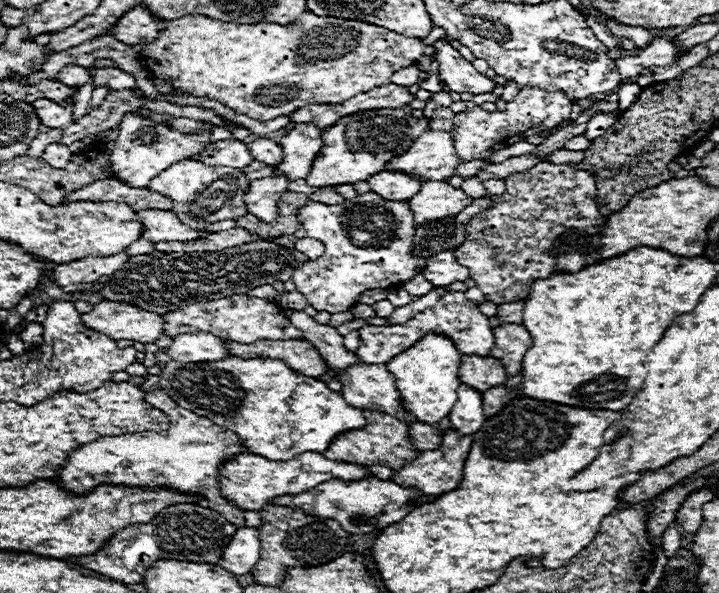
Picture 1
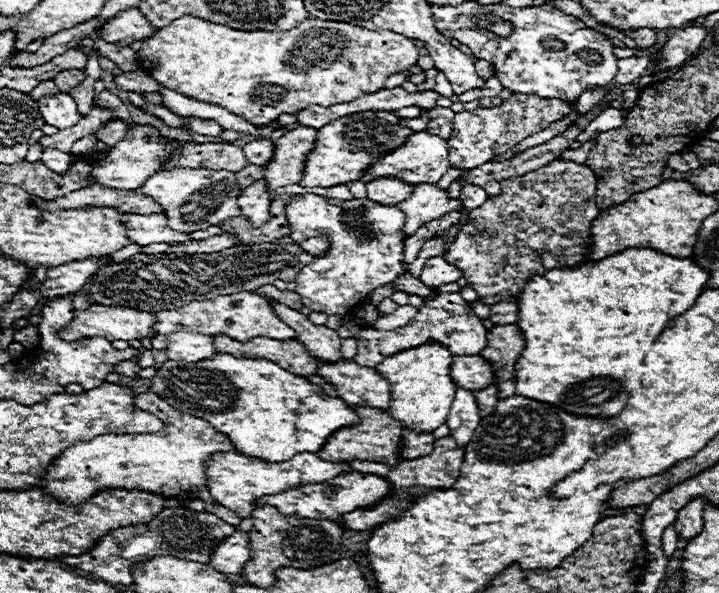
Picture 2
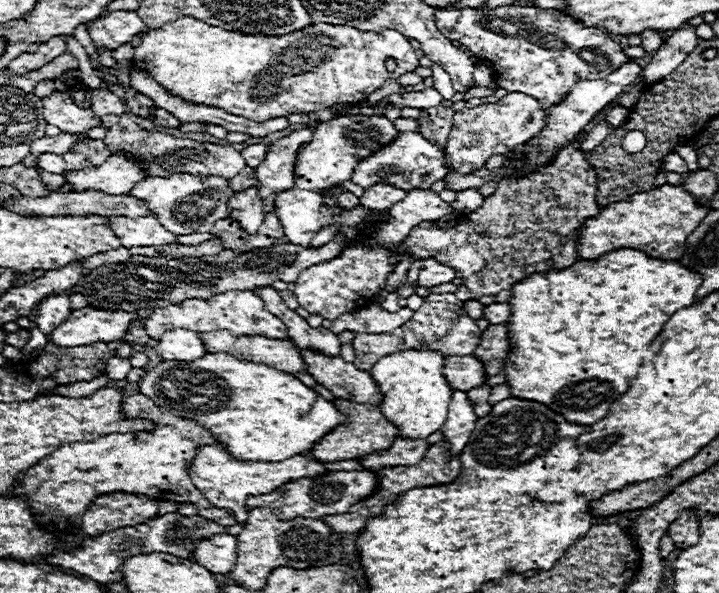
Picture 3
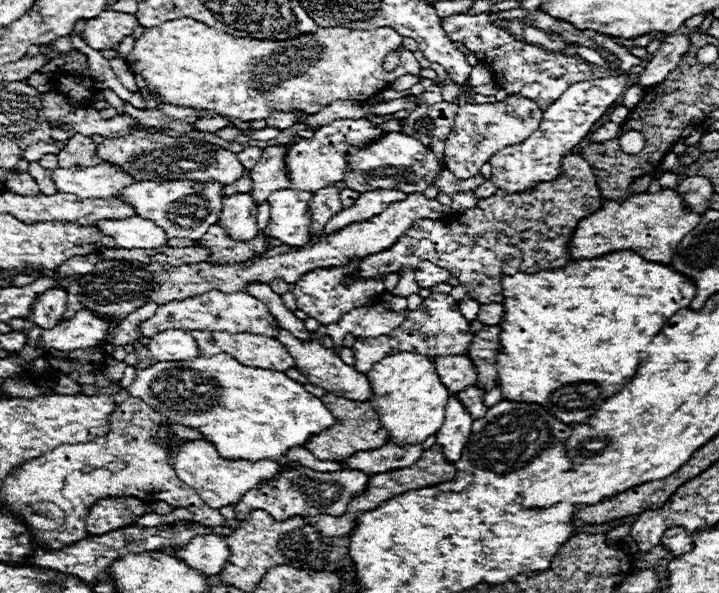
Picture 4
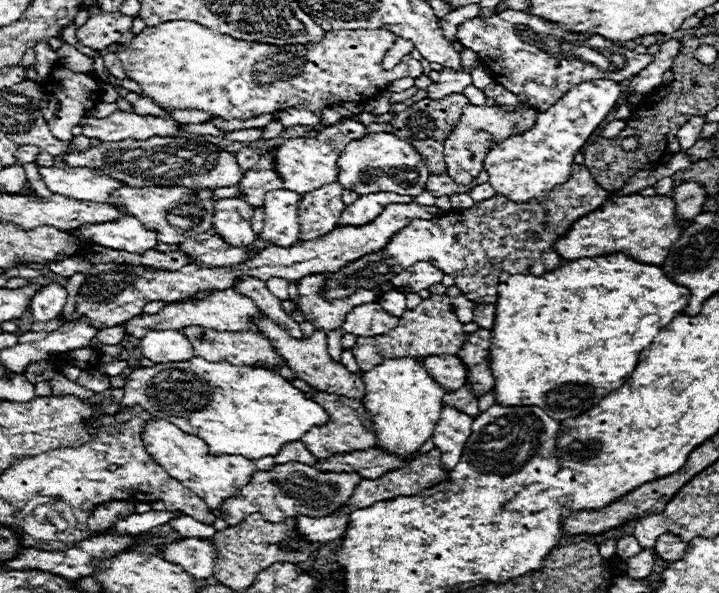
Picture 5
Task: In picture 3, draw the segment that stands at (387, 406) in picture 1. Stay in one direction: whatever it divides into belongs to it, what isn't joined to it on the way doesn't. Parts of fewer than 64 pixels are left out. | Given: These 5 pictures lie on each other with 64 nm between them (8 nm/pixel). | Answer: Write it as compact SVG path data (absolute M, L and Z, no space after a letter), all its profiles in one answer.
M308 348L298 350L308 374L336 398L350 398L352 402L366 402L372 406L380 404L382 394L370 372L358 370L352 362L344 362L340 356L326 356Z

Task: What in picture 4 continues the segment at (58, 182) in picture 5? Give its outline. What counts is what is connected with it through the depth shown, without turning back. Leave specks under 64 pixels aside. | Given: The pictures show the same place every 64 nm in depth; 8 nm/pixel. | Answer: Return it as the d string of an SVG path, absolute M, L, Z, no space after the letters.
M74 166L46 170L54 180L56 190L64 194L74 194L78 198L112 198L124 186L130 186L130 176L114 170L112 166Z

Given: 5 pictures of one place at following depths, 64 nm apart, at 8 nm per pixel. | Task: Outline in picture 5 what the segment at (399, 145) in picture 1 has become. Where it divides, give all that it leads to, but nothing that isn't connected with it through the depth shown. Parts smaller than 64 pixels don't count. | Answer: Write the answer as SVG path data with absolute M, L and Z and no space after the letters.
M344 122L344 124L332 124L318 132L316 138L292 138L284 144L272 148L272 156L276 162L276 172L284 180L286 190L294 190L298 194L306 194L310 190L318 190L318 186L332 184L338 178L338 154L342 154L344 146L350 144L354 138L362 138L366 134L364 126L358 122Z

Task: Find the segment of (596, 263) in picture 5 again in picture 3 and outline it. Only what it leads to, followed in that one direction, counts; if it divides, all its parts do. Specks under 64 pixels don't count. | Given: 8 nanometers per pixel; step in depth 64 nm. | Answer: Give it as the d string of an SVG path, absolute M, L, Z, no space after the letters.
M618 250L618 252L608 252L604 256L600 256L598 260L578 260L572 266L564 268L564 270L548 270L548 272L538 272L538 274L528 274L524 276L520 282L516 282L512 286L512 298L508 300L510 308L512 308L512 316L508 326L508 338L510 338L510 358L506 358L504 364L504 372L506 372L506 384L510 386L510 392L514 398L522 398L522 400L534 400L540 402L544 406L548 406L550 410L562 414L568 422L572 424L594 424L598 422L602 416L606 416L608 412L608 404L614 402L614 398L618 398L620 394L624 394L630 386L630 382L636 378L638 368L642 364L642 350L646 350L648 344L652 344L652 340L662 332L664 324L670 320L670 316L682 308L688 308L694 304L696 298L696 290L702 284L702 278L698 278L698 274L690 274L690 270L686 270L684 266L678 266L678 262L668 262L668 260L658 260L658 258L648 258L646 254L638 252L638 250Z

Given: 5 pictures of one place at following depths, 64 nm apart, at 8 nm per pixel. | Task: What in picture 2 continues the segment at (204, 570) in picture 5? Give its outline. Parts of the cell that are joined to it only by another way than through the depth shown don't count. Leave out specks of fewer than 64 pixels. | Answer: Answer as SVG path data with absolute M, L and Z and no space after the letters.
M234 532L232 536L224 538L214 548L208 564L214 570L220 570L222 574L238 574L248 558L250 558L250 554L248 554L248 534L246 532Z

